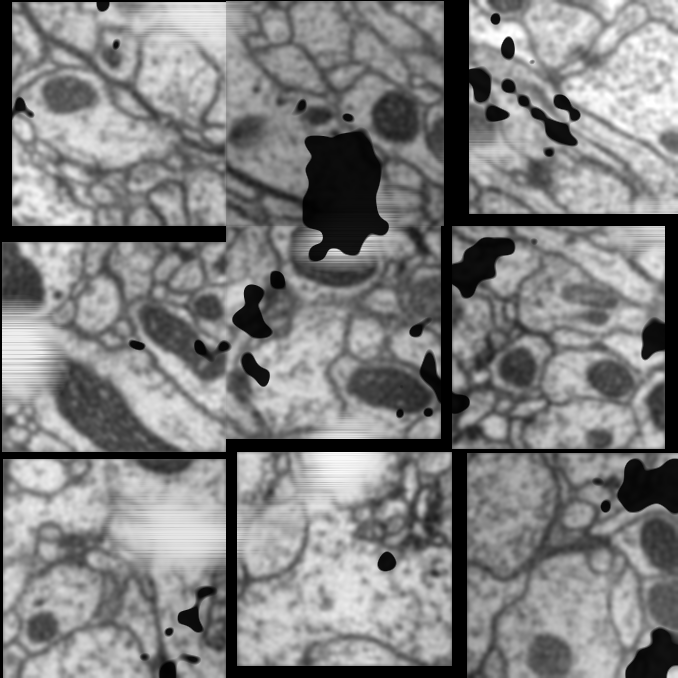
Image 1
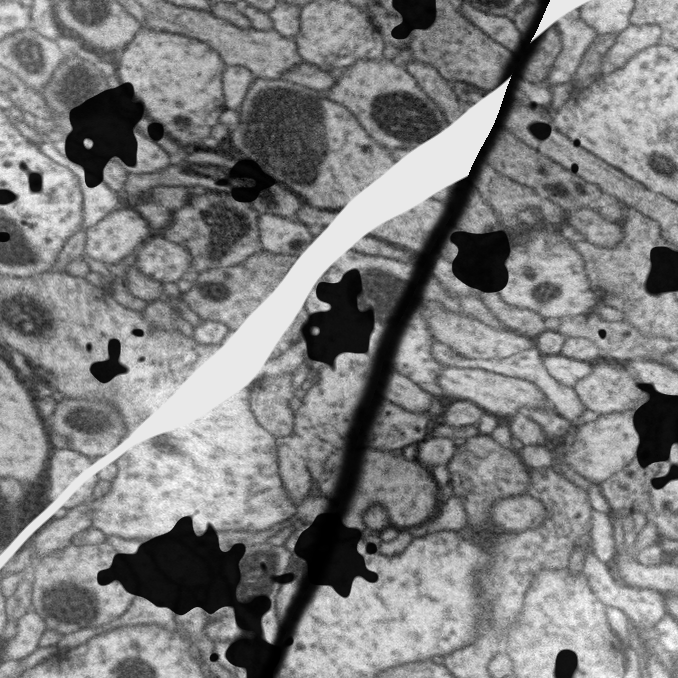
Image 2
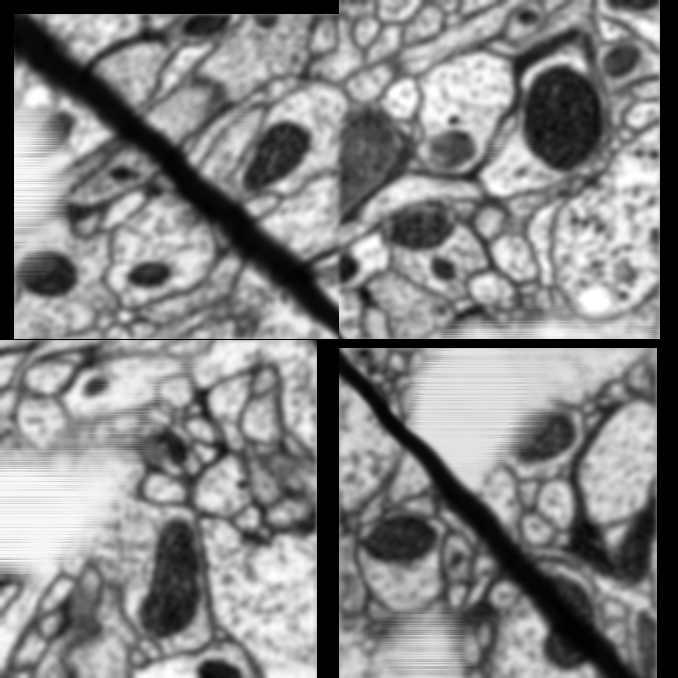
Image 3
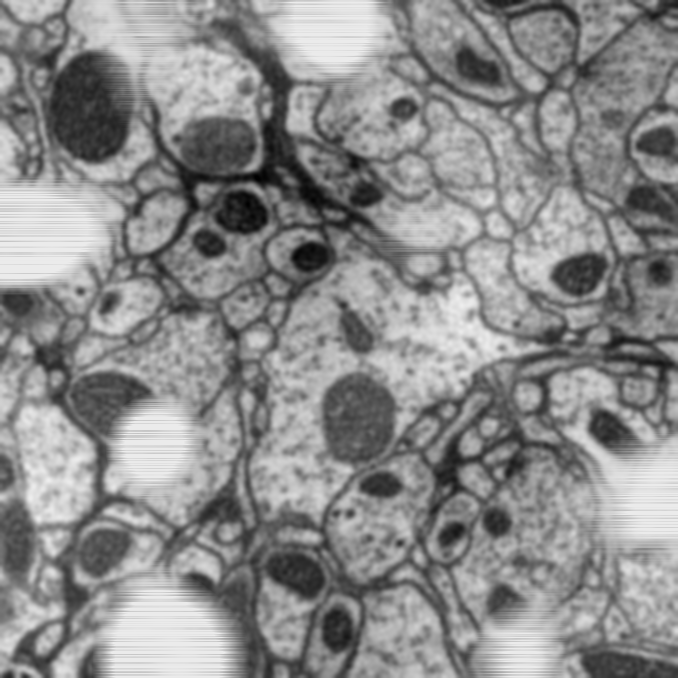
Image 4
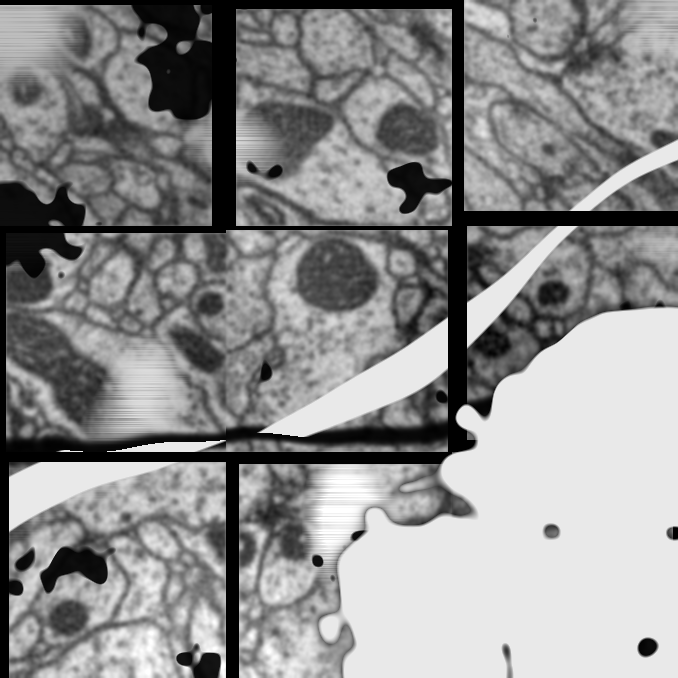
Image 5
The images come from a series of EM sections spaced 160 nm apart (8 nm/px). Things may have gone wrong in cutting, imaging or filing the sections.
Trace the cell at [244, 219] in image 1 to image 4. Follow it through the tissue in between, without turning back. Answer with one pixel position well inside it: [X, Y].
[302, 254]

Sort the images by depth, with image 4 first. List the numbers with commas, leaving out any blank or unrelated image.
4, 3, 2, 5, 1

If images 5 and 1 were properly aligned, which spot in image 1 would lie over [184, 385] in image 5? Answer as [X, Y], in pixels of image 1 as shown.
[183, 384]

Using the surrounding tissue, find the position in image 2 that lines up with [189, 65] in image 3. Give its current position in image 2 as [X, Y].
[499, 32]

